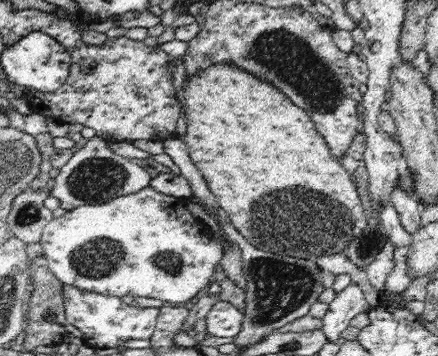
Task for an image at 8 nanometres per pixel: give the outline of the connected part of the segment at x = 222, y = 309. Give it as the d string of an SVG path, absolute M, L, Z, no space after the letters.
M225 301L216 302L205 319L208 334L216 338L238 337L244 325L244 313Z

